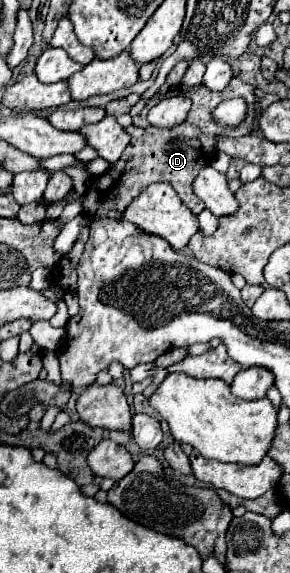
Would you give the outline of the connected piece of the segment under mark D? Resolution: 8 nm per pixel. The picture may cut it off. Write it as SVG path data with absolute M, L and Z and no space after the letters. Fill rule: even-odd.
M232 78L230 86L224 90L224 92L212 92L200 84L200 86L190 86L186 88L186 94L188 98L192 98L192 108L188 112L188 118L176 126L176 128L170 128L170 130L160 130L160 128L154 128L148 124L146 120L146 114L150 110L150 104L138 114L134 116L134 124L136 126L142 126L146 128L146 134L140 138L140 140L132 140L122 158L112 164L112 168L98 176L94 184L88 186L88 192L86 192L86 198L84 198L84 214L88 216L90 222L94 222L96 218L102 218L102 216L114 216L114 218L122 218L124 210L126 210L126 204L136 198L136 194L140 194L146 186L150 186L152 182L170 182L174 186L174 190L178 192L178 196L182 198L182 202L194 212L194 214L200 214L204 210L204 202L200 202L200 198L194 196L192 192L192 182L198 174L198 170L202 166L208 166L214 158L214 146L216 146L216 136L220 134L230 134L230 130L222 128L220 124L216 124L216 120L212 118L212 110L222 102L226 100L228 96L232 94L232 98L243 98L247 104L247 115L240 126L236 126L232 130L234 136L242 136L242 134L248 134L250 130L256 126L255 120L257 117L255 111L255 96L254 88L250 84L244 84L242 80L238 78Z

